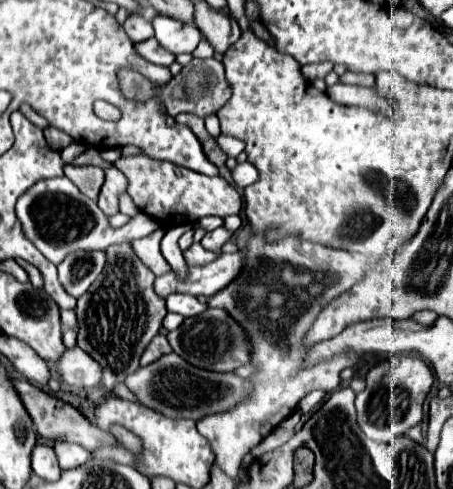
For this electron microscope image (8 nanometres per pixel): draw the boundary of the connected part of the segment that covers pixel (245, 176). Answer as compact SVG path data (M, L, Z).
M245 161L245 163L239 163L235 169L233 169L233 181L237 183L237 187L245 189L247 185L255 183L259 179L259 171L257 167L253 167L251 161Z

